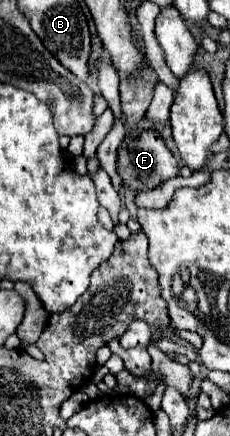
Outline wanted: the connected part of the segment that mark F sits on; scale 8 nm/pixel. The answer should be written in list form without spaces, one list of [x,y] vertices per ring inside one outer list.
[[[144,130],[144,132],[128,132],[118,146],[118,156],[116,156],[116,170],[118,176],[122,178],[124,186],[130,186],[136,192],[142,190],[154,190],[162,182],[180,176],[178,160],[172,156],[172,152],[166,148],[164,138],[158,134],[158,130]]]

